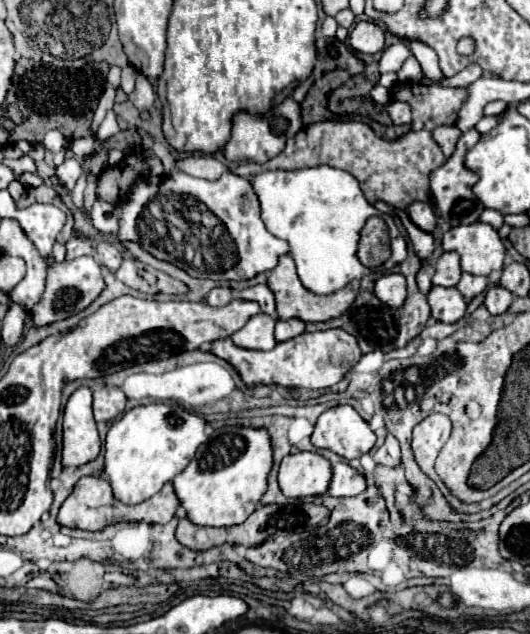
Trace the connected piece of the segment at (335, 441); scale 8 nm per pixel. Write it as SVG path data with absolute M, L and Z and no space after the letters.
M335 406L317 418L311 444L353 460L375 446L375 434L353 406Z

